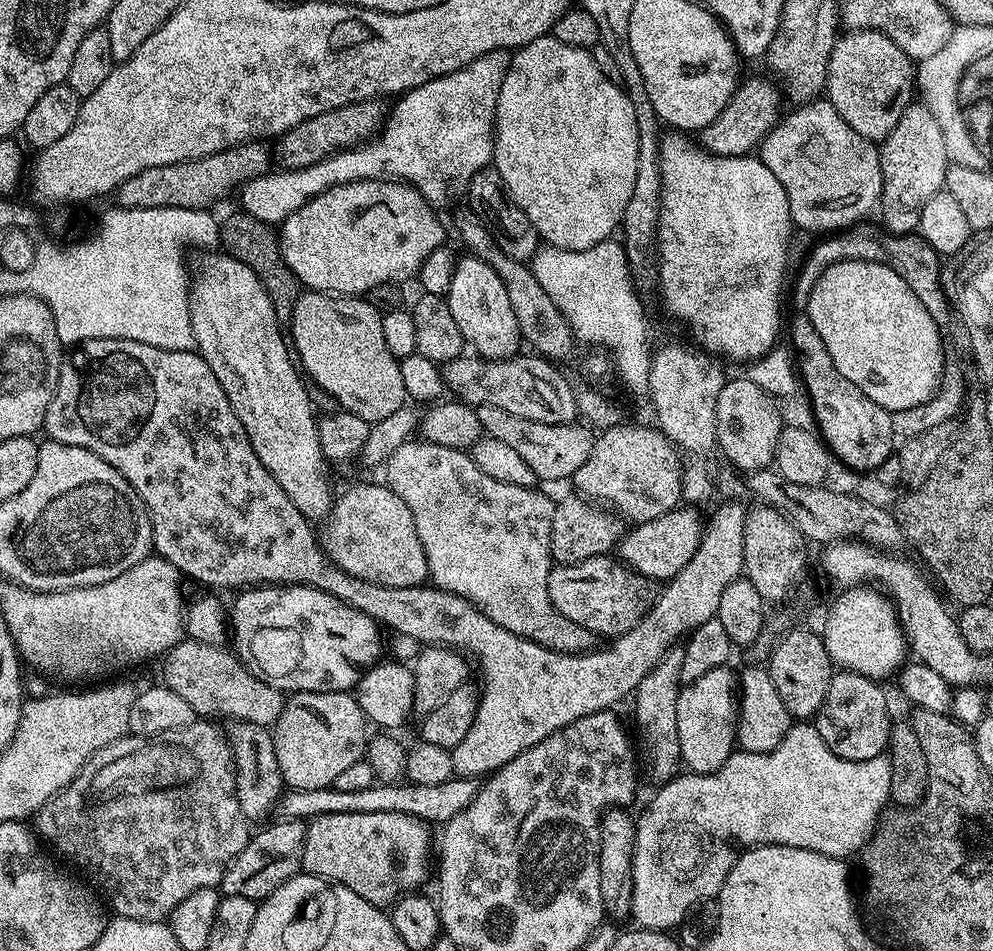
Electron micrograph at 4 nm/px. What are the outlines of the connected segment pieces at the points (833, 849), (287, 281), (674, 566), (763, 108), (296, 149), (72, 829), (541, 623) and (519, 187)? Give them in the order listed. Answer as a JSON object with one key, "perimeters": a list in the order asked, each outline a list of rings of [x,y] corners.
{"perimeters":[[[[796,722],[789,728],[786,738],[778,742],[778,746],[769,752],[745,752],[733,751],[731,756],[724,759],[724,764],[718,766],[713,772],[688,772],[677,774],[673,780],[661,784],[655,789],[656,797],[644,808],[644,813],[636,820],[636,849],[632,855],[632,877],[634,878],[634,890],[632,891],[632,915],[631,919],[641,929],[652,929],[663,932],[665,930],[679,929],[684,923],[685,916],[692,911],[693,907],[701,902],[708,902],[711,898],[719,897],[720,888],[726,882],[726,874],[736,865],[742,850],[758,848],[761,844],[781,844],[782,846],[794,846],[821,852],[827,856],[839,856],[848,858],[851,852],[859,853],[872,833],[876,831],[876,825],[882,813],[889,807],[890,799],[890,762],[887,755],[866,758],[865,760],[847,760],[838,758],[822,742],[818,730],[811,723]]],[[[243,210],[235,211],[230,213],[219,225],[218,244],[221,244],[219,247],[227,255],[233,256],[235,260],[250,266],[250,270],[256,272],[256,276],[262,282],[262,286],[274,306],[276,321],[281,326],[291,325],[292,311],[302,291],[300,279],[286,266],[284,256],[280,252],[280,242],[277,233],[258,218],[249,216],[247,212]]],[[[677,506],[658,518],[647,520],[645,524],[636,524],[633,532],[631,529],[618,545],[623,563],[635,569],[649,581],[671,580],[678,574],[678,570],[682,570],[682,566],[686,566],[686,562],[690,562],[690,558],[694,558],[694,550],[698,550],[700,540],[704,537],[705,521],[702,516],[700,520],[699,514],[692,508],[695,507]]],[[[752,76],[746,80],[737,87],[736,93],[732,95],[722,114],[718,114],[718,118],[714,118],[714,122],[710,122],[710,126],[706,126],[699,133],[699,143],[716,156],[749,155],[767,136],[768,131],[782,119],[781,85],[775,79],[767,80],[764,76]]],[[[379,99],[359,100],[353,104],[347,104],[334,110],[326,110],[279,137],[280,160],[285,169],[305,168],[322,162],[328,156],[334,156],[338,152],[347,152],[353,148],[359,148],[371,141],[381,131],[386,120],[386,108]]],[[[198,718],[190,726],[178,730],[166,730],[162,734],[154,734],[153,736],[133,736],[129,734],[120,740],[116,740],[110,746],[98,750],[90,757],[86,766],[82,766],[78,775],[57,796],[49,798],[34,817],[35,831],[41,837],[44,835],[66,859],[73,860],[89,876],[87,879],[95,885],[99,895],[106,901],[107,907],[116,916],[134,918],[142,922],[167,921],[178,906],[178,902],[190,898],[190,894],[194,894],[194,890],[216,888],[224,876],[224,872],[230,866],[230,862],[234,862],[234,858],[238,858],[238,854],[242,854],[242,850],[248,845],[250,824],[249,821],[244,819],[242,810],[238,806],[232,750],[229,741],[227,739],[224,741],[219,730],[210,723],[212,722],[207,719]]],[[[423,442],[403,444],[394,450],[386,471],[388,487],[406,502],[406,506],[410,506],[410,514],[414,514],[414,530],[418,530],[418,542],[422,542],[428,574],[435,587],[466,598],[478,611],[486,614],[490,622],[502,626],[502,630],[510,630],[510,634],[526,638],[546,650],[581,656],[597,647],[598,638],[593,632],[578,626],[578,622],[570,622],[570,618],[562,615],[550,602],[548,576],[554,567],[550,534],[556,509],[553,497],[540,492],[539,487],[497,482],[474,466],[467,451],[450,446]]],[[[550,34],[540,36],[512,52],[506,78],[502,78],[502,90],[498,90],[492,158],[508,199],[520,207],[526,218],[530,218],[534,230],[545,245],[562,250],[590,250],[590,246],[598,246],[598,242],[609,239],[615,233],[612,231],[621,227],[624,211],[634,194],[634,177],[638,175],[638,122],[634,118],[634,106],[623,87],[598,70],[589,49],[566,46],[566,42],[558,42],[558,38]]]]}

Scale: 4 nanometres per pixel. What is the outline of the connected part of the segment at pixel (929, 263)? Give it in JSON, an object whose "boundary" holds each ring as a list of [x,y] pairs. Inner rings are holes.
{"boundary":[[[858,222],[851,228],[841,231],[846,236],[860,236],[860,240],[872,240],[872,244],[880,248],[880,256],[860,256],[857,260],[878,261],[880,264],[890,266],[929,311],[944,342],[944,370],[935,395],[922,406],[895,409],[891,413],[892,442],[894,448],[899,450],[914,437],[924,435],[940,425],[953,421],[958,416],[956,414],[961,410],[966,398],[965,366],[972,356],[974,332],[952,305],[943,289],[940,274],[942,260],[939,253],[917,233],[891,233],[879,225],[876,227],[868,223]]]}

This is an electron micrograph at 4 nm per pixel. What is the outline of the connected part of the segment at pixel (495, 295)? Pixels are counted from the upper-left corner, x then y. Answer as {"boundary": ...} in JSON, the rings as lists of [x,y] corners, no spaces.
{"boundary":[[[468,254],[457,259],[454,278],[450,278],[450,290],[446,297],[450,306],[450,314],[454,314],[454,322],[458,322],[458,330],[462,330],[465,345],[475,355],[486,360],[509,360],[521,351],[522,337],[518,330],[518,318],[514,318],[514,309],[510,306],[510,297],[506,295],[506,286],[502,286],[502,278],[494,274],[494,270],[478,257]]]}

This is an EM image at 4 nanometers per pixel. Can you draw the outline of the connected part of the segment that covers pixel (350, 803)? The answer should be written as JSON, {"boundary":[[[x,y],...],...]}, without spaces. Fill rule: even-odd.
{"boundary":[[[471,777],[453,778],[446,782],[438,782],[438,786],[426,786],[411,782],[394,784],[373,783],[366,790],[338,790],[319,788],[318,790],[288,790],[278,801],[278,811],[281,817],[289,820],[315,818],[326,814],[378,814],[379,812],[397,812],[424,821],[429,826],[443,826],[460,814],[473,800],[479,788],[477,781]]]}

